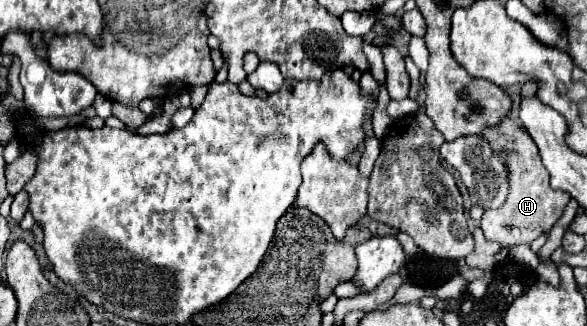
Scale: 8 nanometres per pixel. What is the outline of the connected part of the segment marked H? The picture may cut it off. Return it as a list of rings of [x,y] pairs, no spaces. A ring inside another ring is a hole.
[[[504,116],[500,124],[486,126],[482,130],[482,138],[490,144],[490,148],[502,158],[506,170],[508,170],[508,196],[506,202],[496,210],[486,210],[482,216],[482,230],[486,240],[498,242],[504,248],[516,246],[516,244],[530,244],[540,234],[550,232],[550,228],[560,220],[570,196],[562,190],[552,190],[548,172],[542,166],[542,160],[538,156],[536,144],[532,136],[520,128],[512,118]]]

